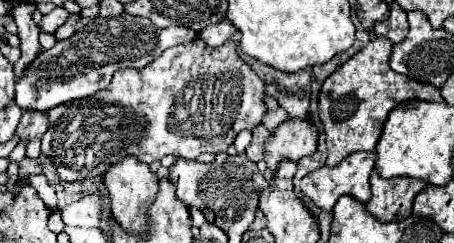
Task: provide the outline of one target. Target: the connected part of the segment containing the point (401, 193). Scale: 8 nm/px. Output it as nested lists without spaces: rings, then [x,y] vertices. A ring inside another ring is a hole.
[[[377,171],[371,173],[371,199],[367,209],[381,221],[395,221],[411,215],[413,199],[427,185],[421,179],[391,177],[383,179]]]

